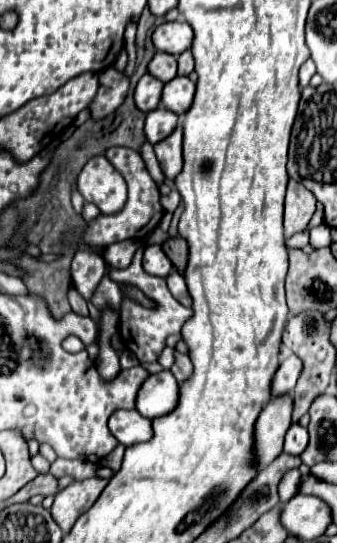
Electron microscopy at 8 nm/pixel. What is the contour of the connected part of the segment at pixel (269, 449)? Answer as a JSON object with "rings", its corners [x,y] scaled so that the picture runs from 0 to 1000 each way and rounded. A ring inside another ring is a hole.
{"rings":[[[828,726],[769,762],[757,781],[757,836],[769,862],[798,858],[840,832],[840,807],[864,785],[864,759],[864,726]]]}

